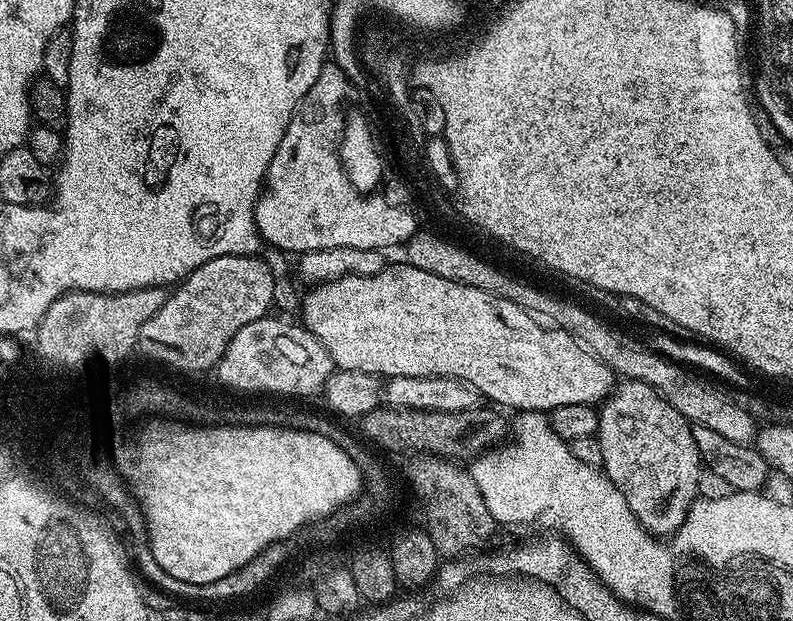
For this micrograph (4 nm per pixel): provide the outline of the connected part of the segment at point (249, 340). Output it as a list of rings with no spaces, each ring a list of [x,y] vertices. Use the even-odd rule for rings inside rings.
[[[269,314],[242,326],[226,346],[222,358],[216,363],[214,375],[236,394],[262,394],[277,392],[282,396],[312,396],[321,391],[334,370],[332,355],[310,334],[303,323],[275,320]]]

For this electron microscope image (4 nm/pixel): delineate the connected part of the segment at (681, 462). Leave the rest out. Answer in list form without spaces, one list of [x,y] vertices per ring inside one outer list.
[[[623,379],[599,409],[599,430],[603,471],[626,498],[639,522],[652,535],[669,536],[680,528],[688,516],[689,506],[697,499],[702,461],[695,445],[692,425],[674,410],[660,392],[648,383]]]

